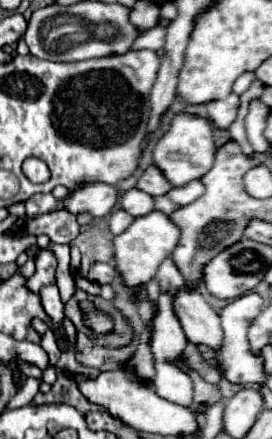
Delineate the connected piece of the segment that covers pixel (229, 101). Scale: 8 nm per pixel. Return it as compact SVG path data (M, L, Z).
M232 92L228 98L224 100L216 100L216 102L208 102L208 118L214 122L214 126L228 130L230 124L236 120L238 114L238 96Z

